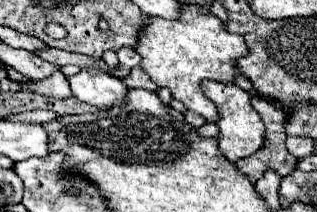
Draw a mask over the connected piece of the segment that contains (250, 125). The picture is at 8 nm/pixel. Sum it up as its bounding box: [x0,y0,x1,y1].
[201,79,265,163]

